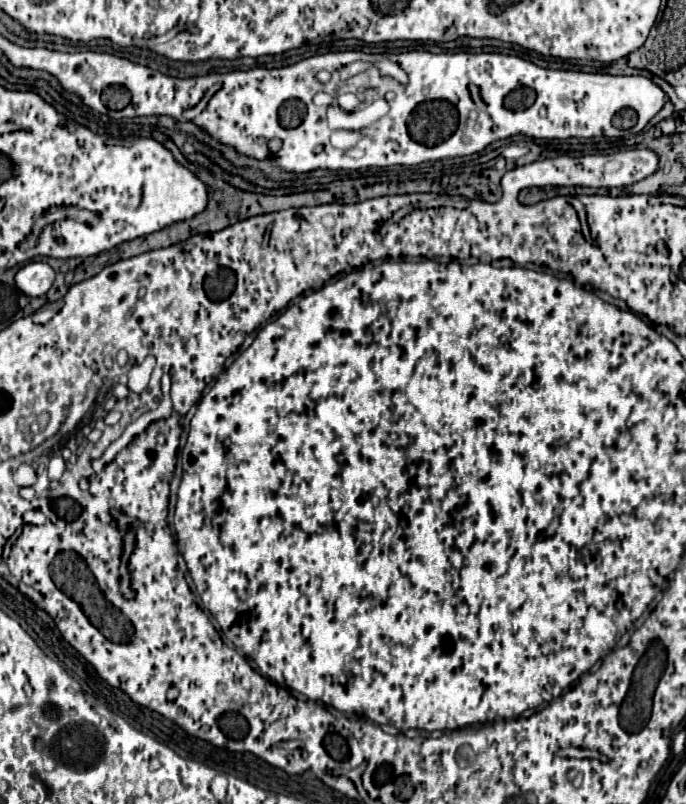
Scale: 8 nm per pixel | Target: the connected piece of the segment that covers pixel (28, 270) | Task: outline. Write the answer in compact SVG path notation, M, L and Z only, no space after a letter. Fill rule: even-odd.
M29 262L16 272L15 287L25 295L45 295L55 279L55 271L46 262Z

